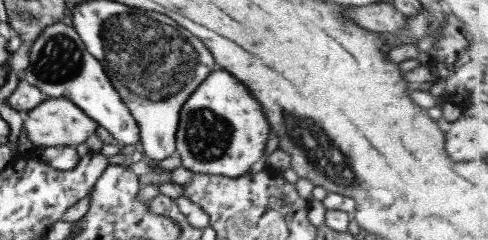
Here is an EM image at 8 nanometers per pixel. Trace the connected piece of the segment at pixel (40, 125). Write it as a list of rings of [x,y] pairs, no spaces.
[[[46,97],[34,109],[27,112],[28,118],[24,120],[22,129],[26,131],[26,138],[32,145],[38,149],[43,147],[56,147],[56,146],[78,146],[86,141],[97,127],[97,123],[88,117],[79,107],[76,107],[71,101],[64,98],[50,98]]]

